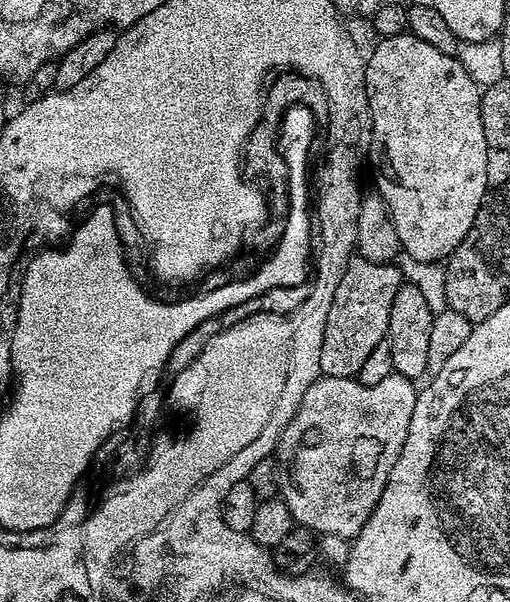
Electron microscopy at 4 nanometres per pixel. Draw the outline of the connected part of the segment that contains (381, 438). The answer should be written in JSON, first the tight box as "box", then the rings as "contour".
{"box":[274,374,417,539],"contour":[[[395,374],[382,378],[378,386],[366,386],[356,378],[321,375],[314,386],[306,390],[302,406],[298,406],[298,414],[290,418],[290,426],[282,430],[274,444],[279,499],[286,502],[297,525],[320,536],[351,539],[360,535],[362,526],[366,526],[370,514],[374,514],[374,506],[378,506],[378,498],[382,498],[382,490],[386,490],[386,482],[390,478],[390,470],[394,470],[394,462],[398,462],[398,454],[402,454],[417,391],[413,381]]]}

